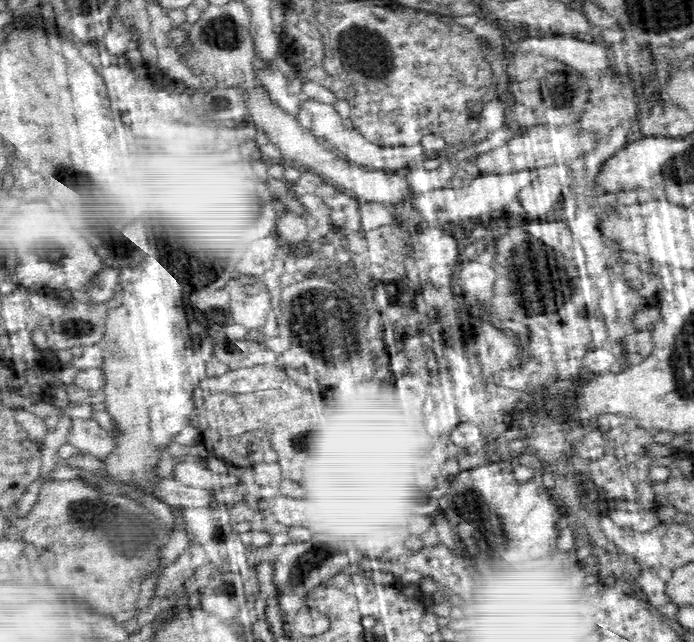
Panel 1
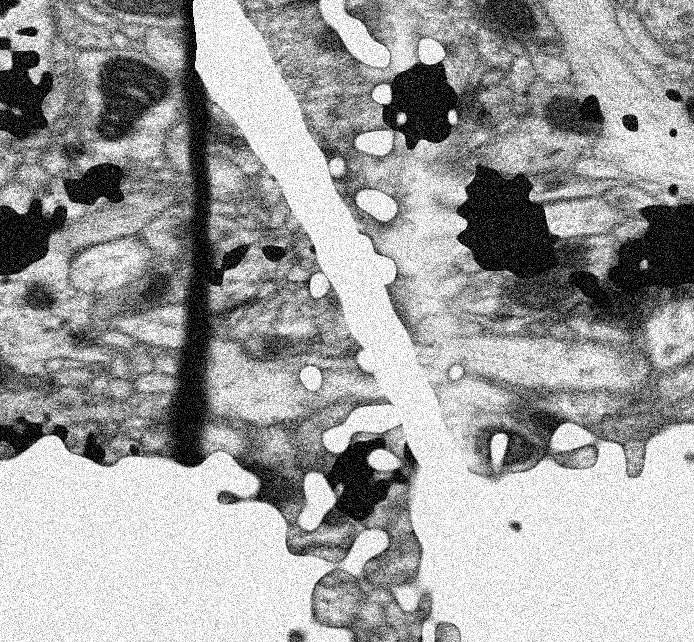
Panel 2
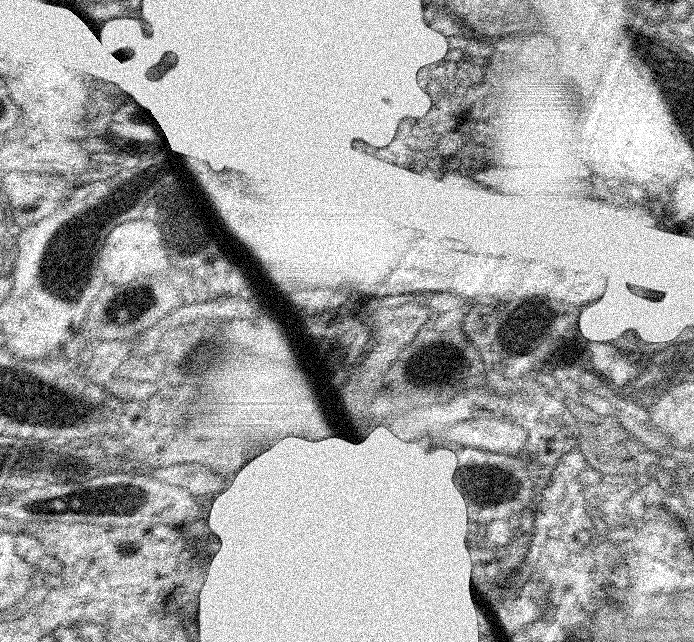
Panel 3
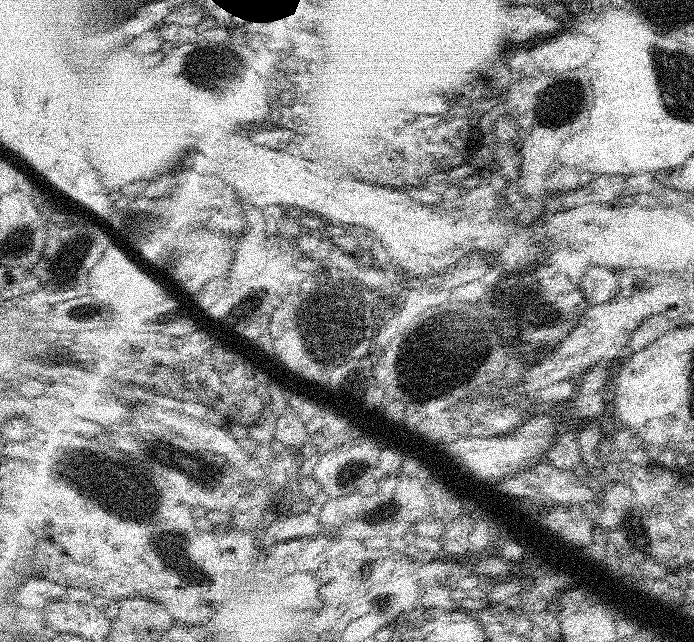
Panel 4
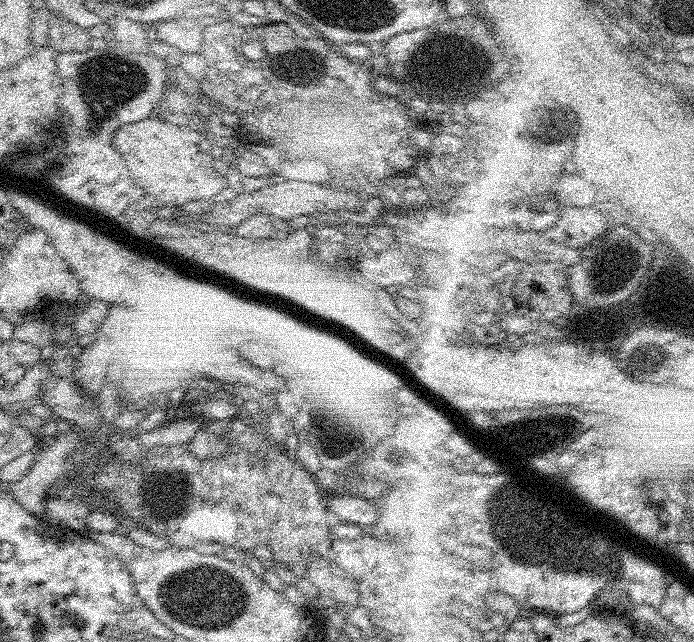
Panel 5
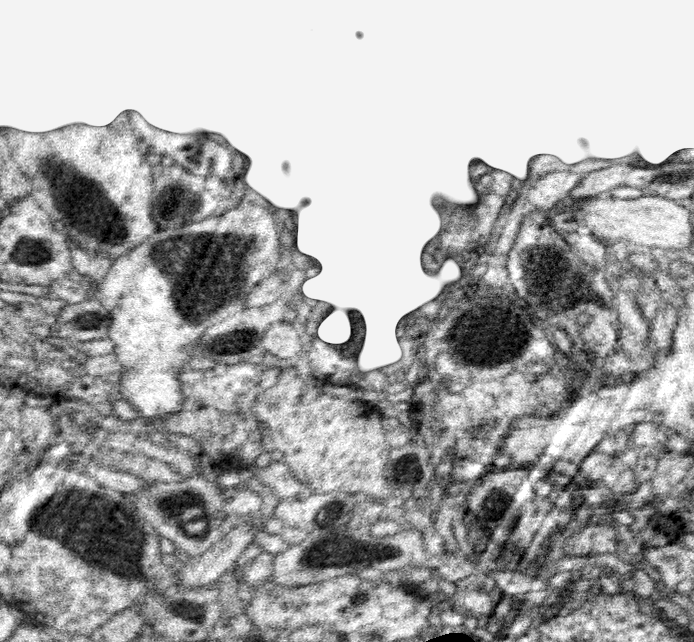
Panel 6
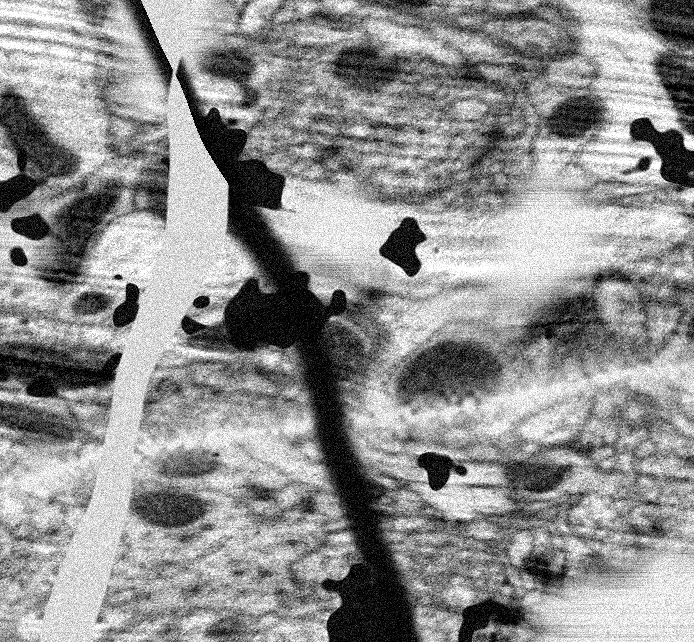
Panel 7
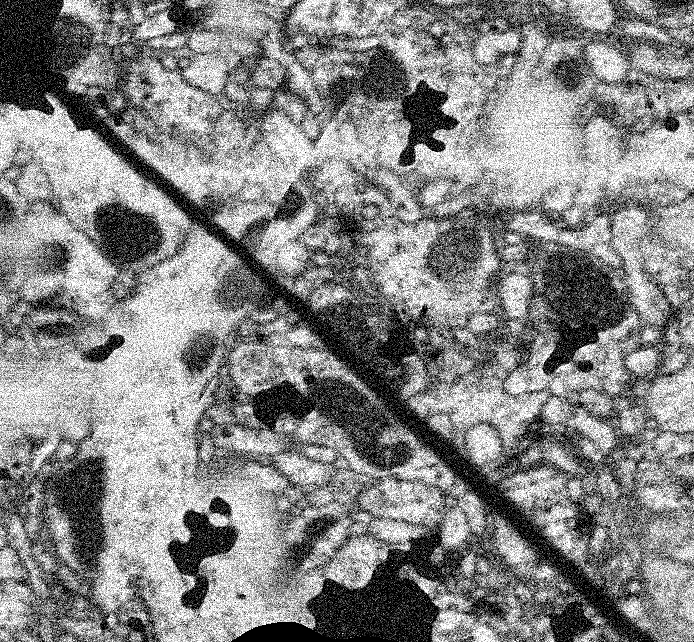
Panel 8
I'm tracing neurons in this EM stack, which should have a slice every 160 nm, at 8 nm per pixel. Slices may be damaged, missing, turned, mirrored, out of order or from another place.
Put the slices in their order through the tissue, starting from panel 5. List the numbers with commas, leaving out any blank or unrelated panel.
5, 2, 3, 7, 4, 6, 1, 8

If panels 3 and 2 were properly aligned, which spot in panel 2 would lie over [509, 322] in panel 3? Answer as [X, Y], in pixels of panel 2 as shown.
[527, 284]

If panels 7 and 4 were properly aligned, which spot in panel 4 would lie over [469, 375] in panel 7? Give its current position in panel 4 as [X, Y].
[460, 346]

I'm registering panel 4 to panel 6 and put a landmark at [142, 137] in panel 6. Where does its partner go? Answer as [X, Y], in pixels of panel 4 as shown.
[113, 175]

